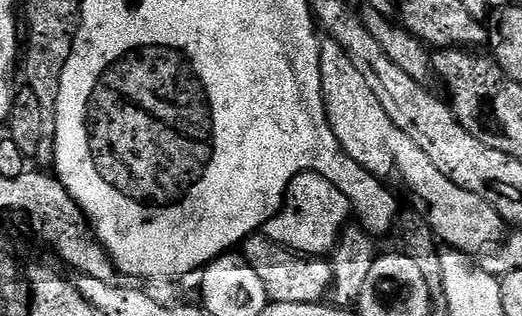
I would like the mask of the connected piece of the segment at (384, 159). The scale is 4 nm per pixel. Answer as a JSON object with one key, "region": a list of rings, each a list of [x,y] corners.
{"region":[[[321,40],[320,70],[324,110],[334,131],[334,139],[342,143],[342,151],[346,151],[346,155],[350,155],[350,159],[354,159],[358,167],[366,167],[366,171],[370,171],[375,177],[400,177],[401,183],[421,201],[419,204],[430,227],[449,250],[465,255],[476,252],[479,254],[495,246],[505,236],[504,218],[498,215],[498,211],[494,211],[494,207],[490,207],[490,203],[486,203],[486,199],[446,179],[446,175],[442,175],[442,171],[438,171],[438,167],[430,163],[422,147],[418,147],[418,143],[414,143],[410,135],[398,131],[398,127],[390,123],[390,115],[386,115],[382,103],[378,103],[374,91],[370,91],[366,84],[365,77],[357,71],[354,63],[350,63],[350,55],[346,55],[346,51],[337,41]]]}

